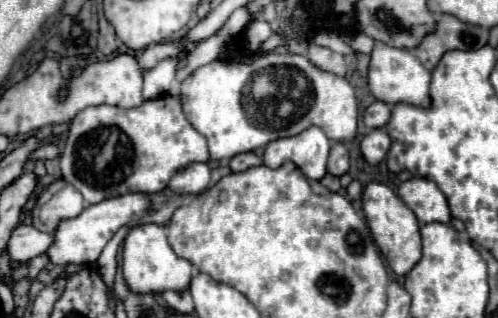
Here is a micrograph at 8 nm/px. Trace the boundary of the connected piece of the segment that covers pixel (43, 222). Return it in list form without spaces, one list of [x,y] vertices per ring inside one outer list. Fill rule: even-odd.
[[[64,178],[54,180],[38,194],[36,206],[32,208],[32,226],[40,232],[54,232],[60,220],[74,218],[86,208],[84,198]]]

